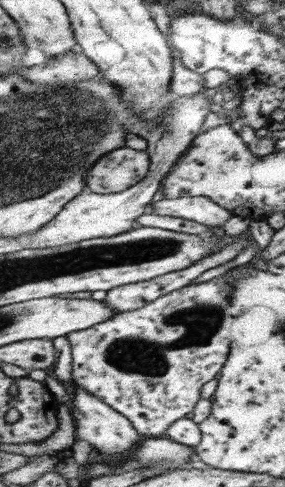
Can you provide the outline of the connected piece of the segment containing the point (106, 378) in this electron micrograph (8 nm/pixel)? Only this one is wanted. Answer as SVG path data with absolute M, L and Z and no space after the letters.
M251 261L234 269L235 270L233 270L233 272L229 272L229 274L213 278L208 282L189 284L184 288L167 293L161 296L161 298L147 303L147 305L138 308L137 310L118 313L113 316L111 320L105 320L105 322L101 322L101 324L87 328L87 330L72 332L72 334L65 336L67 340L69 340L72 349L72 381L74 384L81 386L83 390L87 390L89 394L93 394L93 396L101 398L101 400L107 402L109 406L117 409L117 412L121 412L123 416L126 416L132 421L133 426L143 436L165 437L169 427L175 424L178 420L181 420L181 418L190 416L191 413L195 411L197 403L199 403L202 399L201 394L204 390L204 386L208 382L211 382L213 379L217 379L219 377L222 368L225 366L225 363L229 358L232 348L233 328L236 322L236 315L231 311L234 280L236 280L236 274L252 274L254 270L257 270L253 267L253 262Z

